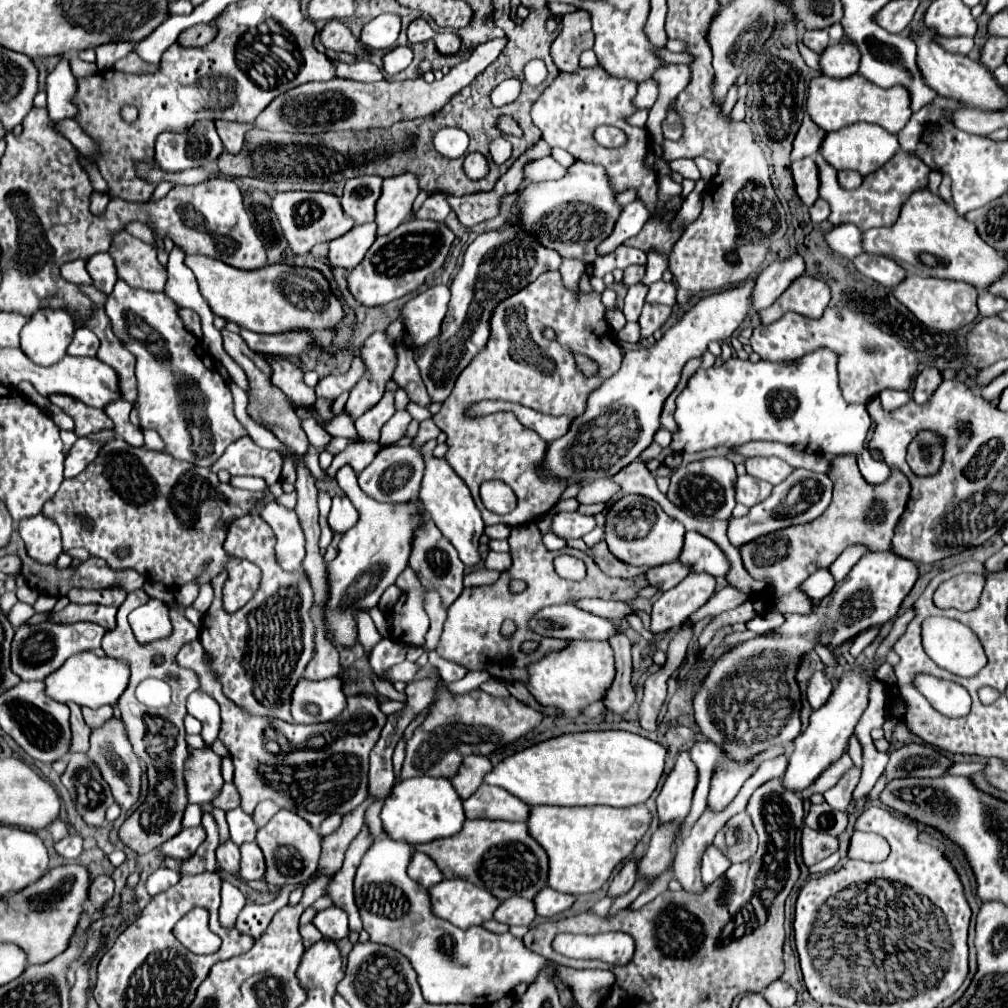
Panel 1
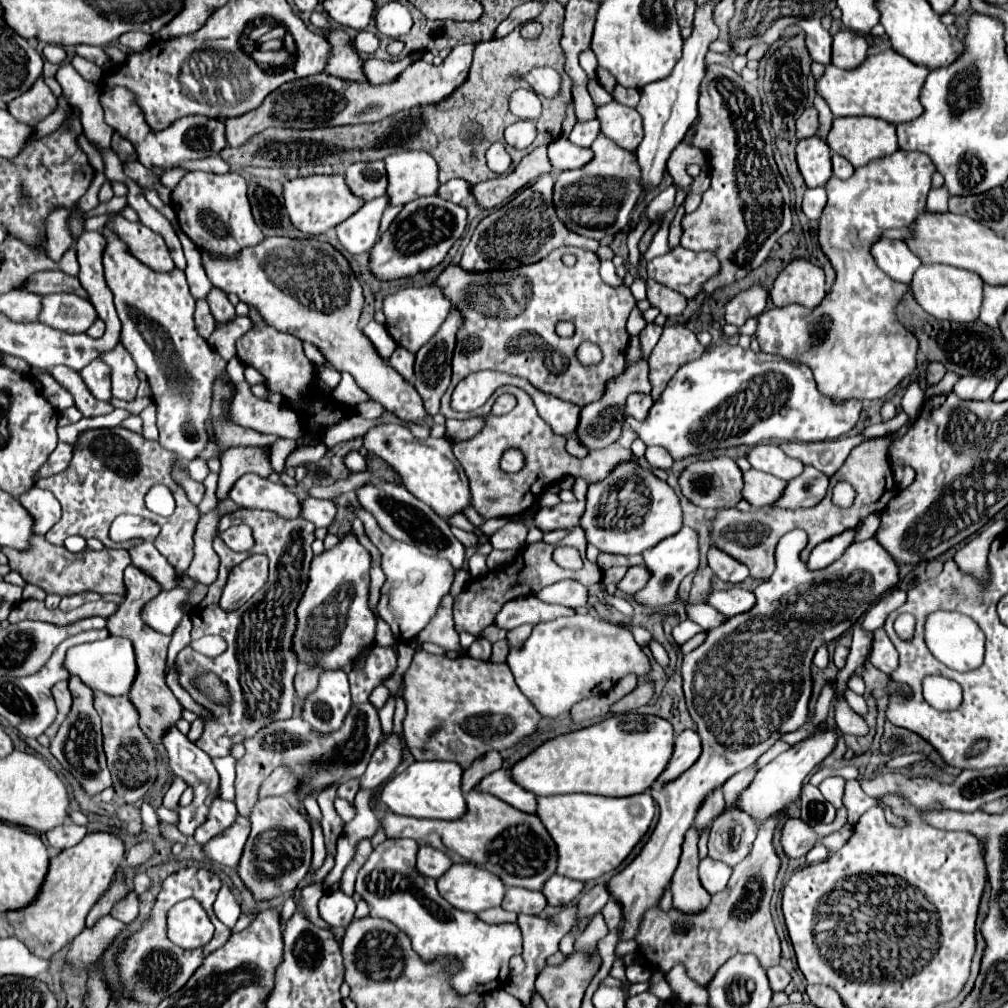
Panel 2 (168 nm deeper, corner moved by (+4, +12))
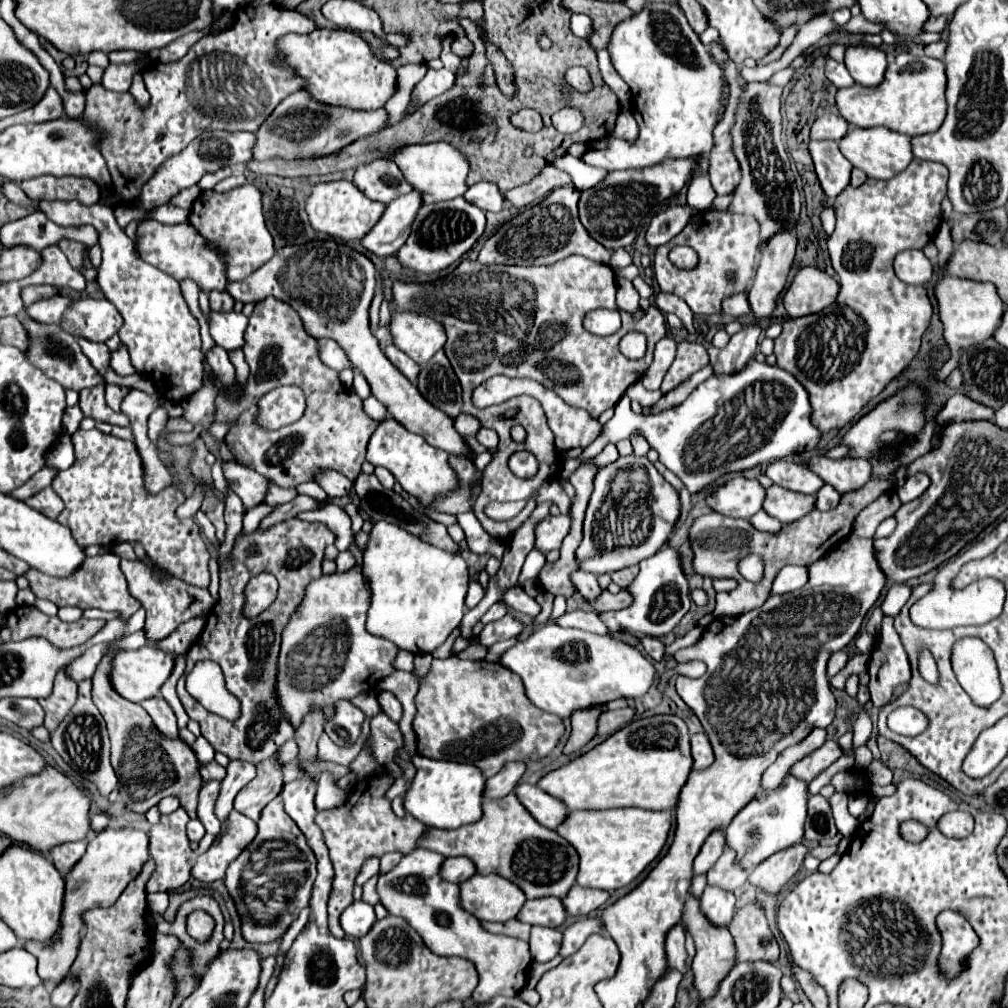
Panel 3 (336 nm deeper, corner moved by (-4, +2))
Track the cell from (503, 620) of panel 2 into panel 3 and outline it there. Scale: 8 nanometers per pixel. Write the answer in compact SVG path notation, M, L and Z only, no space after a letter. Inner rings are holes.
M507 614L505 618L501 618L501 620L497 620L497 622L485 624L477 640L479 640L479 644L481 644L481 646L489 648L489 646L493 646L495 642L509 640L511 636L517 636L521 630L523 630L523 624L521 624L521 622L517 622L513 616L509 616L509 614Z

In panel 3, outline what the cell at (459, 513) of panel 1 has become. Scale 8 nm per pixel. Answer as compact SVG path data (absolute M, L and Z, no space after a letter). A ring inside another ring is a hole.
M391 416L379 422L375 432L371 434L369 450L367 450L367 460L373 466L387 468L395 476L395 480L403 486L403 490L407 490L415 498L421 498L423 502L433 500L433 494L437 492L445 492L447 488L457 486L457 476L447 464L447 458L449 458L447 452L429 446L421 436L411 434L405 426L401 426Z

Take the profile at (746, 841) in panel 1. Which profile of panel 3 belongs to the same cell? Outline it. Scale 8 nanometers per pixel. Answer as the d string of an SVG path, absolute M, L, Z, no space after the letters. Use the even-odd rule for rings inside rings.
M725 850L721 858L715 862L715 866L707 872L707 886L717 886L717 888L733 892L747 880L747 876L749 874L741 872L741 868L733 864L733 852Z

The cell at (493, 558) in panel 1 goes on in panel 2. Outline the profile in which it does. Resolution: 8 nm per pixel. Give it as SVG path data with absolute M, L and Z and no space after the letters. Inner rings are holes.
M477 552L469 558L469 574L471 574L471 578L481 578L481 576L487 574L485 558L487 558L485 554L477 554Z

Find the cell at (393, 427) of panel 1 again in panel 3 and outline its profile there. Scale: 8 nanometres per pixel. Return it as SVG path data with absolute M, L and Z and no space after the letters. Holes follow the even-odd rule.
M373 394L363 400L363 408L365 408L365 412L367 412L373 420L377 420L377 422L381 422L381 420L387 416L385 404L381 404Z

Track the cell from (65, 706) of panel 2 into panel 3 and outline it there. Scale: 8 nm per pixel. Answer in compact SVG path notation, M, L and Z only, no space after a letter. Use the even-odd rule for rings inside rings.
M61 668L55 678L53 694L49 698L39 700L39 704L45 710L43 726L49 732L53 732L53 728L57 728L57 724L63 720L63 716L69 712L69 708L73 708L75 700L77 700L77 682L65 674L65 668Z

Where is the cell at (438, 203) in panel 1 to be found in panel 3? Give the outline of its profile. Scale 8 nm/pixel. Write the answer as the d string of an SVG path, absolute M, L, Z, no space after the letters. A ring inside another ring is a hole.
M493 182L473 184L463 196L465 196L465 200L469 200L477 208L481 208L483 212L501 212L507 204L505 196Z

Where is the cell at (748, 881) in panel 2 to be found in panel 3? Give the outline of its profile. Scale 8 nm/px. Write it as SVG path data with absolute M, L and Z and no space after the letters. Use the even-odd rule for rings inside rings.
M757 904L739 910L733 916L729 932L737 944L737 962L775 960L779 956L779 946L767 926L763 910Z

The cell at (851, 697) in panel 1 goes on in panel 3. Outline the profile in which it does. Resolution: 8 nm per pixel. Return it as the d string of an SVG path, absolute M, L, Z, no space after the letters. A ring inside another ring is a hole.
M789 776L781 788L765 792L761 798L753 800L753 804L747 804L737 814L737 818L733 818L733 824L729 824L729 828L725 830L727 848L735 852L735 862L745 872L751 872L771 854L787 850L803 840L805 816L807 816L807 784Z

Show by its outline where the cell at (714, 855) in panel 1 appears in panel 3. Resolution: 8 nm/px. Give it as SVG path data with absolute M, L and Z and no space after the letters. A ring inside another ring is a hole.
M705 888L701 896L701 914L713 926L729 926L735 914L735 896L733 892L721 892L721 888Z

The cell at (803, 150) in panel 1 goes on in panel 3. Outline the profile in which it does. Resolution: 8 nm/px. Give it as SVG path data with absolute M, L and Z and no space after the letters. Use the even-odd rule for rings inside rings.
M835 114L819 116L811 128L811 140L835 140L839 142L847 134L847 120Z

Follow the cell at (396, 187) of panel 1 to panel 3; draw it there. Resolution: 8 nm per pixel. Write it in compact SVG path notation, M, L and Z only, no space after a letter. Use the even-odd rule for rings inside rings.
M431 142L431 144L409 144L393 154L393 162L401 168L405 178L413 184L415 190L423 192L423 204L433 204L437 200L451 200L467 192L467 174L469 162L467 156L451 146L449 142Z

